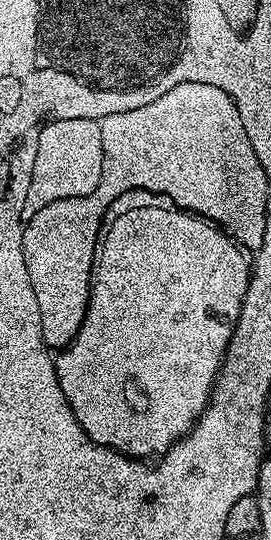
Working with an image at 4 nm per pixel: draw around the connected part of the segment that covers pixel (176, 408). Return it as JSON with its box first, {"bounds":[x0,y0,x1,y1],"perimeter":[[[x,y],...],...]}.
{"bounds":[55,207,252,459],"perimeter":[[[164,207],[161,211],[151,213],[151,215],[157,215],[159,225],[161,225],[161,221],[163,221],[163,226],[165,226],[159,227],[159,231],[161,231],[161,233],[157,233],[157,237],[143,235],[143,233],[139,233],[139,231],[133,231],[133,233],[131,233],[131,229],[129,229],[129,219],[125,217],[123,221],[117,221],[117,223],[109,229],[109,233],[107,233],[107,237],[105,237],[103,245],[95,245],[99,249],[99,255],[97,255],[97,263],[95,263],[95,287],[93,287],[93,301],[91,301],[91,305],[87,305],[87,307],[85,307],[85,313],[82,313],[82,317],[79,317],[77,335],[75,336],[75,340],[72,341],[69,346],[69,352],[71,352],[73,356],[79,358],[76,359],[75,365],[63,365],[63,363],[59,363],[56,364],[55,367],[55,370],[57,371],[57,379],[61,383],[61,391],[65,391],[65,399],[69,403],[69,407],[73,411],[73,415],[77,419],[77,423],[81,423],[81,427],[88,431],[96,431],[95,429],[99,429],[99,434],[97,433],[97,440],[99,444],[107,445],[110,449],[116,449],[117,452],[123,453],[125,456],[132,459],[155,459],[166,453],[167,450],[170,449],[180,437],[183,437],[189,432],[189,430],[191,430],[191,427],[194,425],[196,419],[203,414],[203,408],[205,408],[207,402],[211,400],[211,389],[215,385],[215,377],[219,374],[219,368],[223,366],[223,356],[227,350],[227,344],[231,338],[231,332],[235,330],[235,324],[239,318],[241,303],[245,299],[247,284],[251,281],[252,262],[249,260],[248,254],[244,252],[244,250],[238,243],[235,242],[235,240],[232,239],[232,237],[227,236],[227,234],[224,233],[218,225],[208,221],[206,217],[188,213],[178,207]]]}

